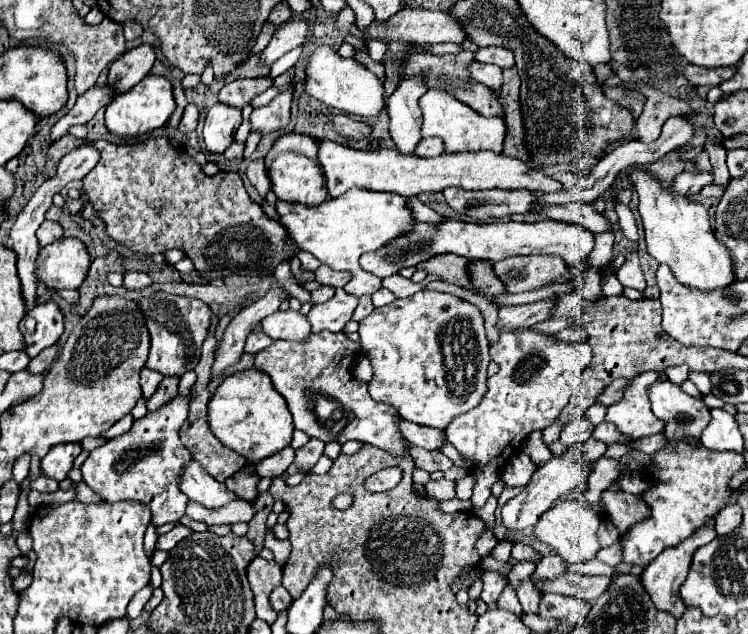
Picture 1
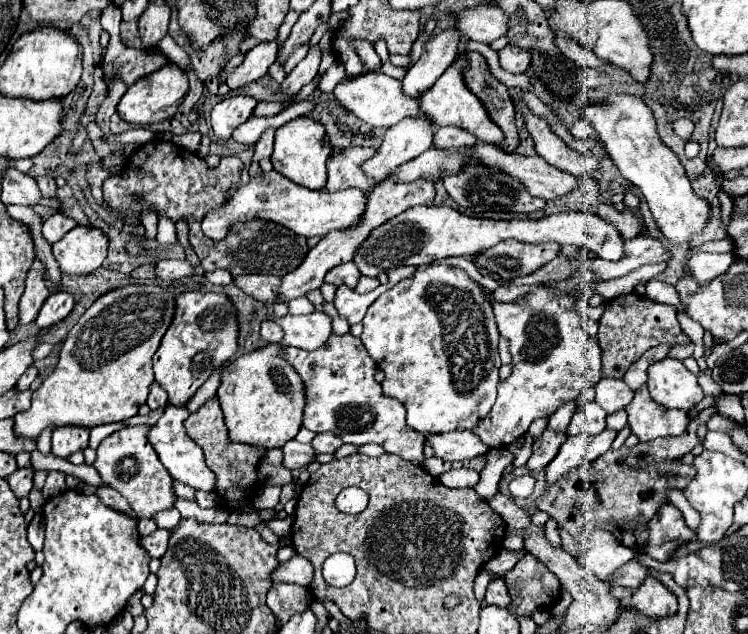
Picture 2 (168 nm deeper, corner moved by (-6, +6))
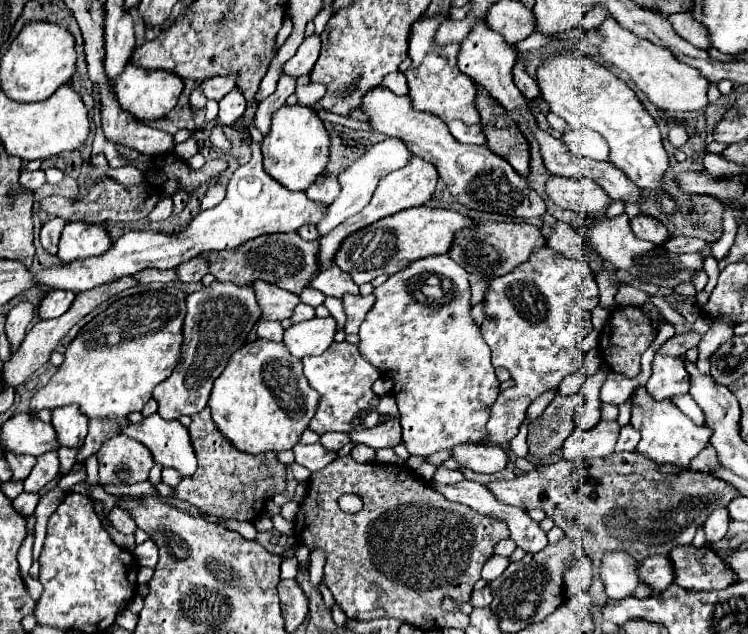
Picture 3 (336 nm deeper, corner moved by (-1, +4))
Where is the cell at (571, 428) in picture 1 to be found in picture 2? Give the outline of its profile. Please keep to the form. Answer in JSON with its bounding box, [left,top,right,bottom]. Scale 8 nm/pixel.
[567,402,607,434]

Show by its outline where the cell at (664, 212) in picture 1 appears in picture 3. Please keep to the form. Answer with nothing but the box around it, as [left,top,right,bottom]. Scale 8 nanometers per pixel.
[536,52,676,216]

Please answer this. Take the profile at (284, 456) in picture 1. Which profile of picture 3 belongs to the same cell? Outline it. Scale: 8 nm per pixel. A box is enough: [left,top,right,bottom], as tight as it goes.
[294,444,336,472]

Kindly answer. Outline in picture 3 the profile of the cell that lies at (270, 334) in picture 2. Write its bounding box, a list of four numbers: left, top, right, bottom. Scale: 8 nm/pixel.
[256,320,282,342]

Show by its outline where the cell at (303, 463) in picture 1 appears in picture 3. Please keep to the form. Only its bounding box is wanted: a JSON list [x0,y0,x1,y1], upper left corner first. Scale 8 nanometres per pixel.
[320,432,350,452]

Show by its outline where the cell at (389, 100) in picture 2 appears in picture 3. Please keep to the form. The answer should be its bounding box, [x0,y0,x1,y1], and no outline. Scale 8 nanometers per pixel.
[360,86,546,218]

